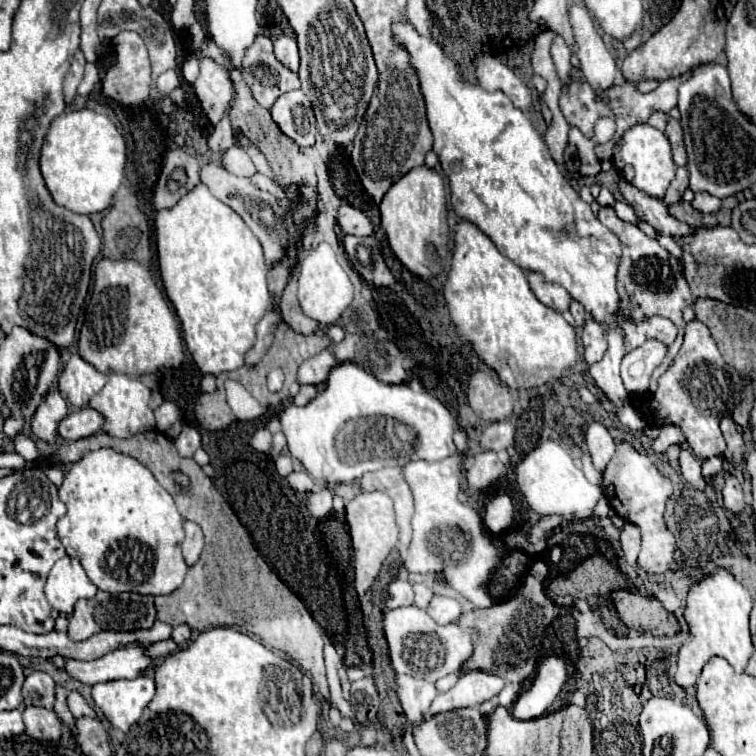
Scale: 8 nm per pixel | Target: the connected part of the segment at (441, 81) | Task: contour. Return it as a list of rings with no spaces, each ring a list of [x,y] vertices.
[[[394,22],[392,26],[394,42],[410,54],[410,66],[418,72],[420,90],[426,102],[426,116],[430,130],[434,134],[432,150],[438,154],[440,166],[448,176],[450,184],[450,202],[454,212],[476,224],[496,248],[516,262],[524,270],[532,270],[544,276],[546,282],[556,282],[564,286],[574,300],[578,300],[590,316],[604,324],[620,324],[624,328],[624,346],[626,352],[638,348],[648,338],[662,340],[672,344],[674,324],[662,316],[652,316],[646,322],[628,322],[620,316],[618,292],[616,292],[616,270],[620,262],[620,240],[592,214],[590,204],[580,200],[578,192],[560,172],[560,166],[552,160],[546,142],[532,126],[532,122],[518,110],[510,98],[502,92],[486,92],[478,84],[470,84],[462,78],[460,66],[450,58],[438,42],[432,42],[430,36],[422,36],[410,22]]]

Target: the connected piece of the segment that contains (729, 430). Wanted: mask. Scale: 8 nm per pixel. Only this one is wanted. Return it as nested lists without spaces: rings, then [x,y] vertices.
[[[722,418],[720,430],[722,430],[724,440],[726,440],[724,458],[726,458],[728,462],[732,462],[732,464],[742,462],[742,458],[744,458],[744,454],[746,454],[746,446],[744,446],[742,434],[740,434],[738,426],[734,424],[734,420],[732,420],[732,418]]]

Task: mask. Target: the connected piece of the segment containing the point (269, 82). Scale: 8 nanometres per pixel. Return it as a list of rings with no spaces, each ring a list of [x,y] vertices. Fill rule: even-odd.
[[[258,36],[254,44],[246,48],[242,74],[252,88],[254,100],[264,108],[270,108],[284,92],[300,88],[298,74],[276,60],[272,40],[268,36]]]

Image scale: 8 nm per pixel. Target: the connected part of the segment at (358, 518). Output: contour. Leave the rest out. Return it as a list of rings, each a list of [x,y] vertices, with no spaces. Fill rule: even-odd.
[[[360,492],[346,504],[346,522],[350,526],[350,538],[352,538],[352,550],[354,550],[354,570],[356,580],[354,588],[358,594],[364,594],[372,582],[376,580],[382,562],[394,548],[398,540],[398,524],[394,516],[394,506],[390,496],[384,492]]]

